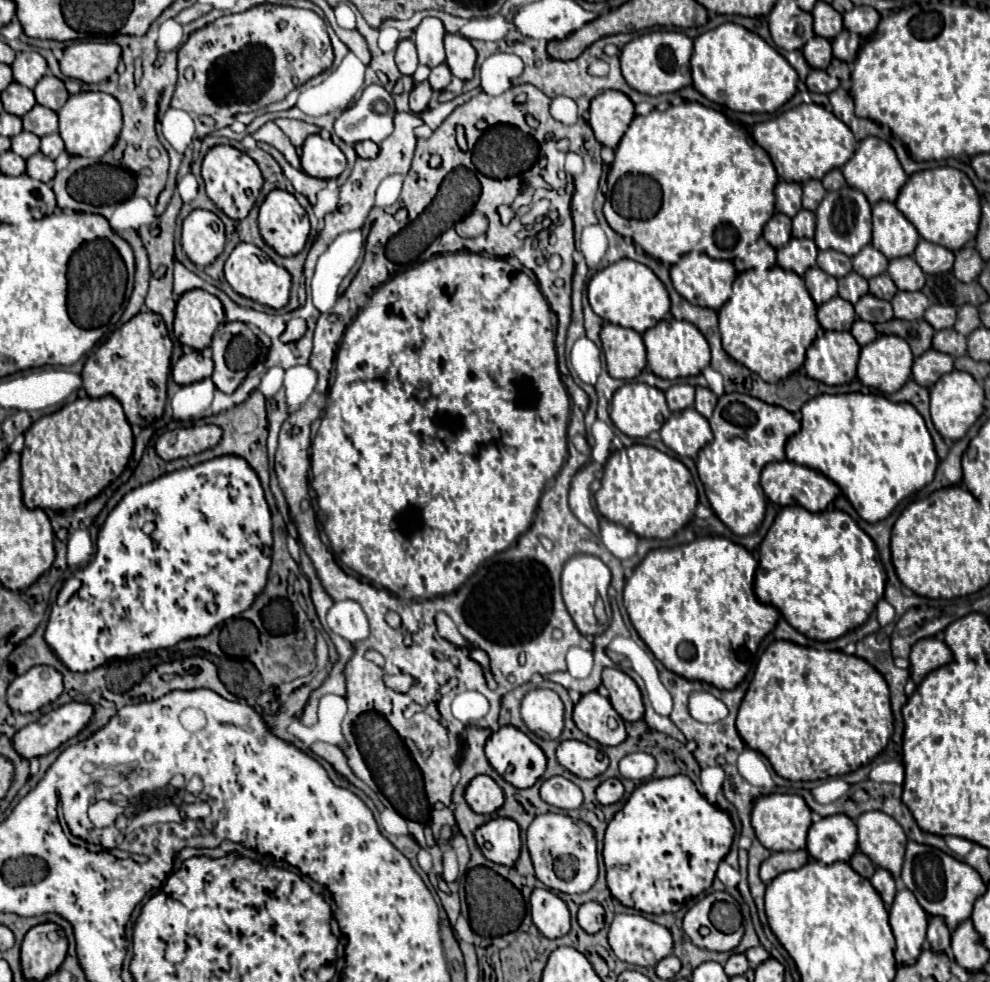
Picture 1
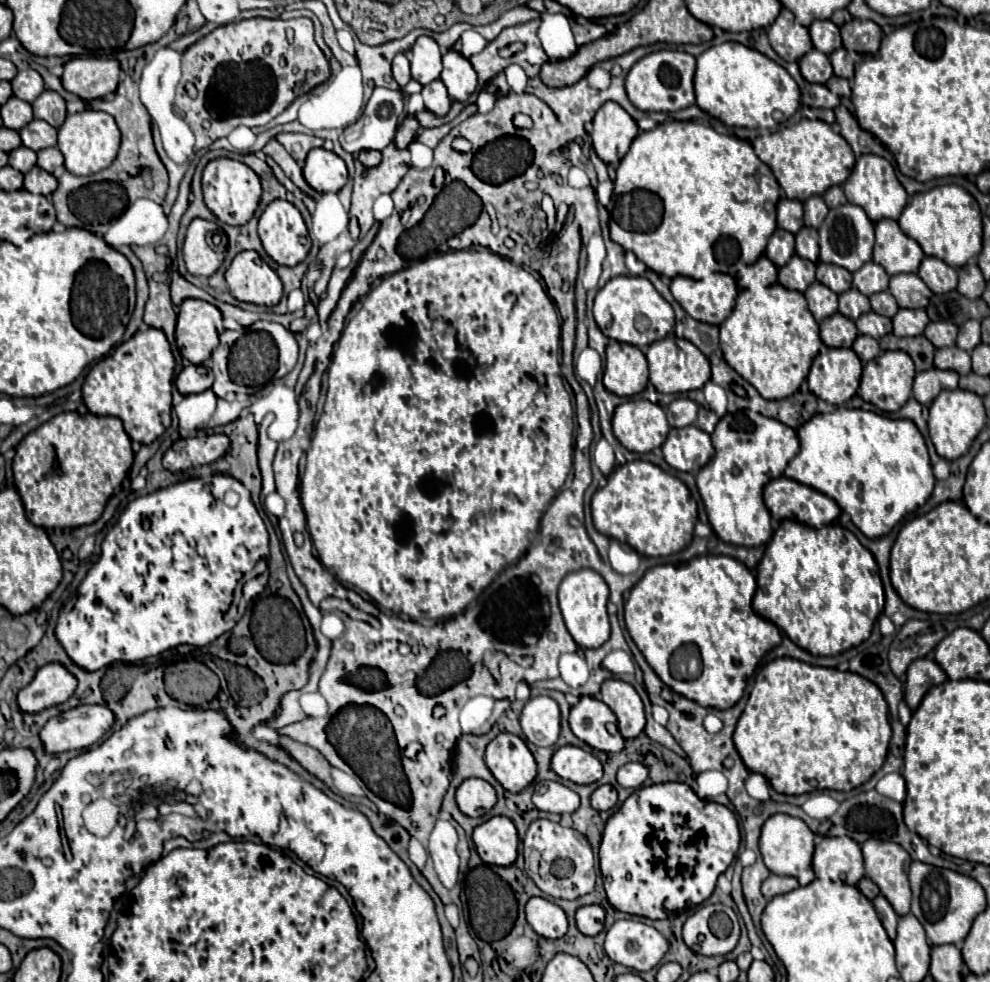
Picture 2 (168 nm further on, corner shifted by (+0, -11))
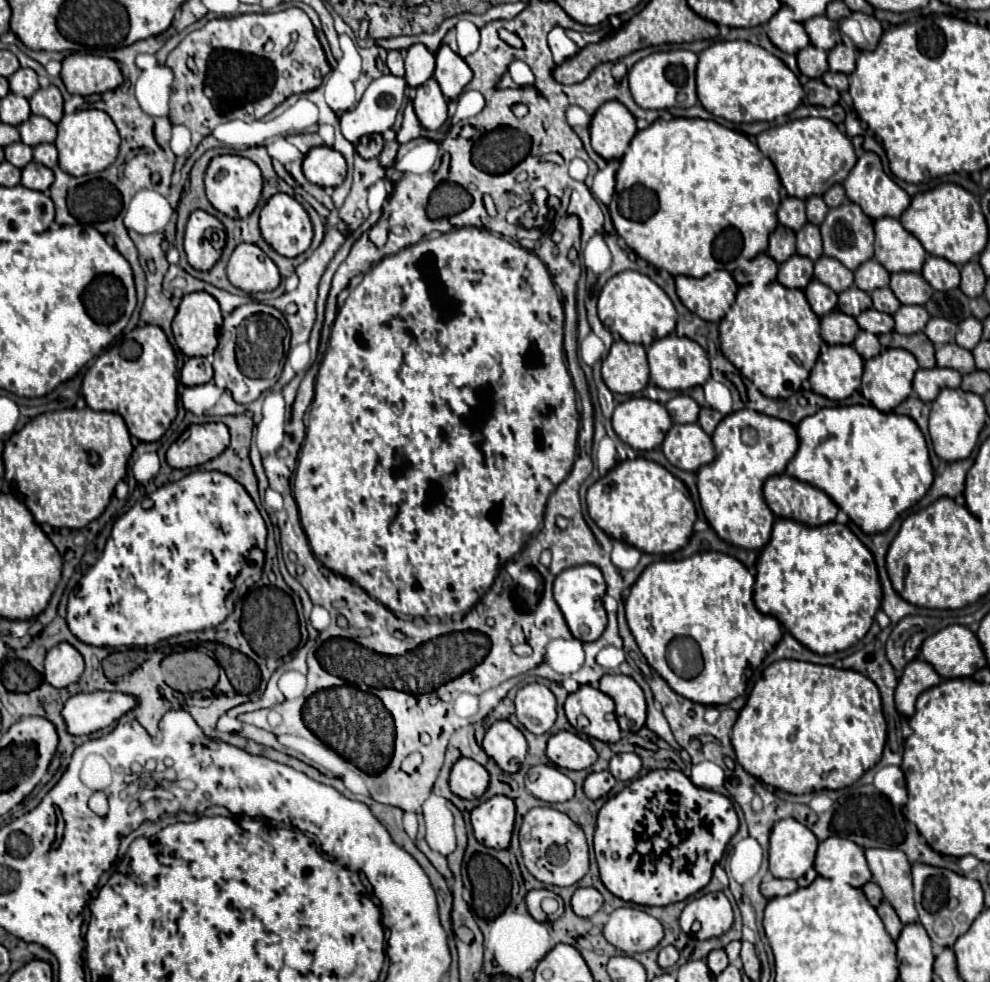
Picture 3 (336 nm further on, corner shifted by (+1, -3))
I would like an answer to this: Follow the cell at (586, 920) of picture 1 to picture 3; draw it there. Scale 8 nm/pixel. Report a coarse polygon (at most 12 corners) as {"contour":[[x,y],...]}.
{"contour":[[593,887],[577,889],[575,915],[589,919],[601,909],[603,897]]}

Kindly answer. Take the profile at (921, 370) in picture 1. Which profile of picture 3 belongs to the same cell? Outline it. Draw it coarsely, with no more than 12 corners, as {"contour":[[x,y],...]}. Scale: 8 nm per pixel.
{"contour":[[941,367],[919,369],[913,391],[929,403],[943,387],[957,389],[961,373]]}

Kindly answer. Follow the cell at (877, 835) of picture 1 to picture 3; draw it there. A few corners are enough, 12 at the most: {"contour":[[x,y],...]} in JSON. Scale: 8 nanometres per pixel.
{"contour":[[865,849],[873,881],[903,923],[917,921],[911,863],[899,849]]}

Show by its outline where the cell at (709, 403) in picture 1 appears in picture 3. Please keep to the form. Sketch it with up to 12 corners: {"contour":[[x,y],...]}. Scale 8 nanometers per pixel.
{"contour":[[703,407],[697,423],[711,435],[723,415]]}

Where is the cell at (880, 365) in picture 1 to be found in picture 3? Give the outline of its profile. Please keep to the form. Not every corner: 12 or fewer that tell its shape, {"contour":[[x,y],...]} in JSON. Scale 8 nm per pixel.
{"contour":[[905,349],[865,361],[861,393],[889,413],[919,369]]}

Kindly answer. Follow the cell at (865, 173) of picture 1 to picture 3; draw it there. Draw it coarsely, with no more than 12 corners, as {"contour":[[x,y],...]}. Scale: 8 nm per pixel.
{"contour":[[862,148],[845,193],[871,219],[899,217],[911,197]]}

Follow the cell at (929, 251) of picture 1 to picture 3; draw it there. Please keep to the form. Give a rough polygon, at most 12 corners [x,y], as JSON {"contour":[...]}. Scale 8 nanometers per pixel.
{"contour":[[929,255],[921,275],[937,291],[959,285],[959,269]]}

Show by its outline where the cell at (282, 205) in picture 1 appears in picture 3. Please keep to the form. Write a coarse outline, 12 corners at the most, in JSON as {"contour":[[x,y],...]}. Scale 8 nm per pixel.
{"contour":[[287,193],[261,209],[261,235],[283,257],[313,239],[307,211]]}

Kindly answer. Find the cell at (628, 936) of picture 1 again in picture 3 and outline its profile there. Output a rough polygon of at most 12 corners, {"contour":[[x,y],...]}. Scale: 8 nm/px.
{"contour":[[645,911],[609,915],[603,935],[633,955],[655,949],[663,927]]}

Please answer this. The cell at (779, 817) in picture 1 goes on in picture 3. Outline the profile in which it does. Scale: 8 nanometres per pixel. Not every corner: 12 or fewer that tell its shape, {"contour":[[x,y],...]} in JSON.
{"contour":[[797,819],[769,835],[769,871],[809,886],[819,839]]}

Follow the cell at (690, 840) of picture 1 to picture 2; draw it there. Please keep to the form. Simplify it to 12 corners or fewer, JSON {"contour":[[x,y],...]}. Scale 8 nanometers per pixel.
{"contour":[[640,787],[598,857],[608,901],[666,919],[734,861],[728,807]]}

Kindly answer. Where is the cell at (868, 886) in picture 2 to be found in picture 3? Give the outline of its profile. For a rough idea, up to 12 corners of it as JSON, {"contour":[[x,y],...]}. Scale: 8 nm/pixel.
{"contour":[[873,881],[863,885],[869,903],[877,907],[883,899],[881,887]]}

